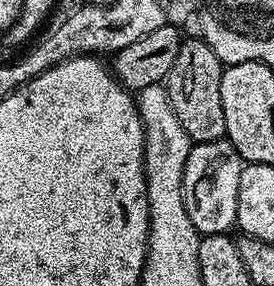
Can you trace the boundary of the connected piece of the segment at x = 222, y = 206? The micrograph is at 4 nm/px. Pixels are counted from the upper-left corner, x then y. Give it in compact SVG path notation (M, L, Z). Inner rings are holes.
M227 138L194 143L190 147L187 166L183 166L183 206L187 206L187 218L191 218L191 226L195 226L195 230L202 236L223 235L234 231L242 167L240 154Z

